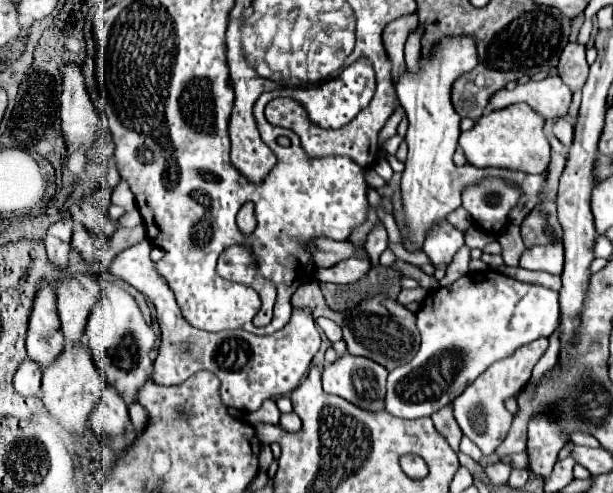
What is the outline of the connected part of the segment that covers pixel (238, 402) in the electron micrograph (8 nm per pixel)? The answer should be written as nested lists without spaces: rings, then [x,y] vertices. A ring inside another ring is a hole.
[[[145,239],[121,251],[113,259],[109,273],[135,287],[149,303],[155,305],[157,323],[161,327],[161,345],[153,363],[151,379],[157,385],[181,385],[185,379],[205,369],[219,377],[223,405],[235,407],[239,411],[245,409],[247,413],[257,411],[265,399],[277,399],[281,395],[287,395],[299,385],[299,381],[311,369],[311,361],[321,345],[321,339],[317,335],[317,323],[309,309],[297,307],[287,327],[267,337],[257,337],[243,329],[221,333],[201,331],[189,325],[181,315],[171,289],[167,287],[167,283],[163,283],[161,275],[157,275],[153,261],[149,259],[151,249],[153,245],[149,243],[149,239]]]

